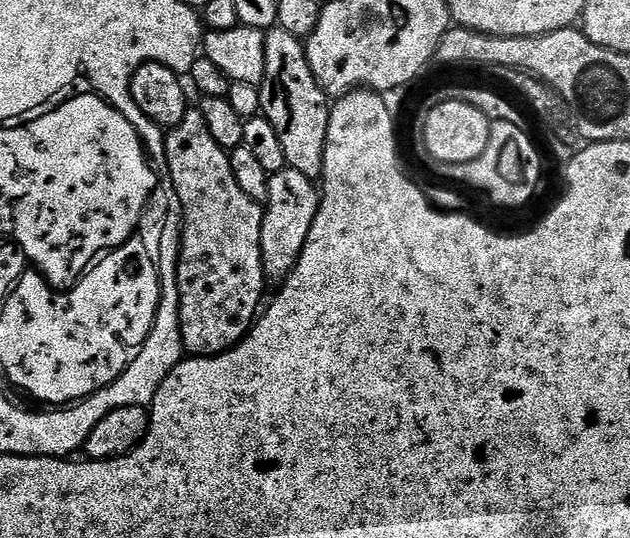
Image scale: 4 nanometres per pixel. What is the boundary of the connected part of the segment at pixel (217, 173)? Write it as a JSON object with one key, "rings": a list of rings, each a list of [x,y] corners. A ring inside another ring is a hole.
{"rings":[[[188,109],[185,117],[175,127],[170,128],[165,135],[165,146],[167,149],[167,170],[173,181],[173,191],[179,198],[179,210],[181,212],[181,238],[179,240],[179,268],[177,269],[177,281],[179,282],[179,324],[181,325],[181,337],[183,338],[183,349],[188,356],[198,357],[201,355],[222,355],[223,352],[231,350],[246,337],[251,330],[257,316],[261,311],[263,299],[263,258],[261,257],[261,225],[263,224],[263,207],[253,197],[249,197],[237,185],[233,177],[233,165],[229,152],[213,137],[209,137],[209,129],[205,129],[205,117],[197,109]]]}

